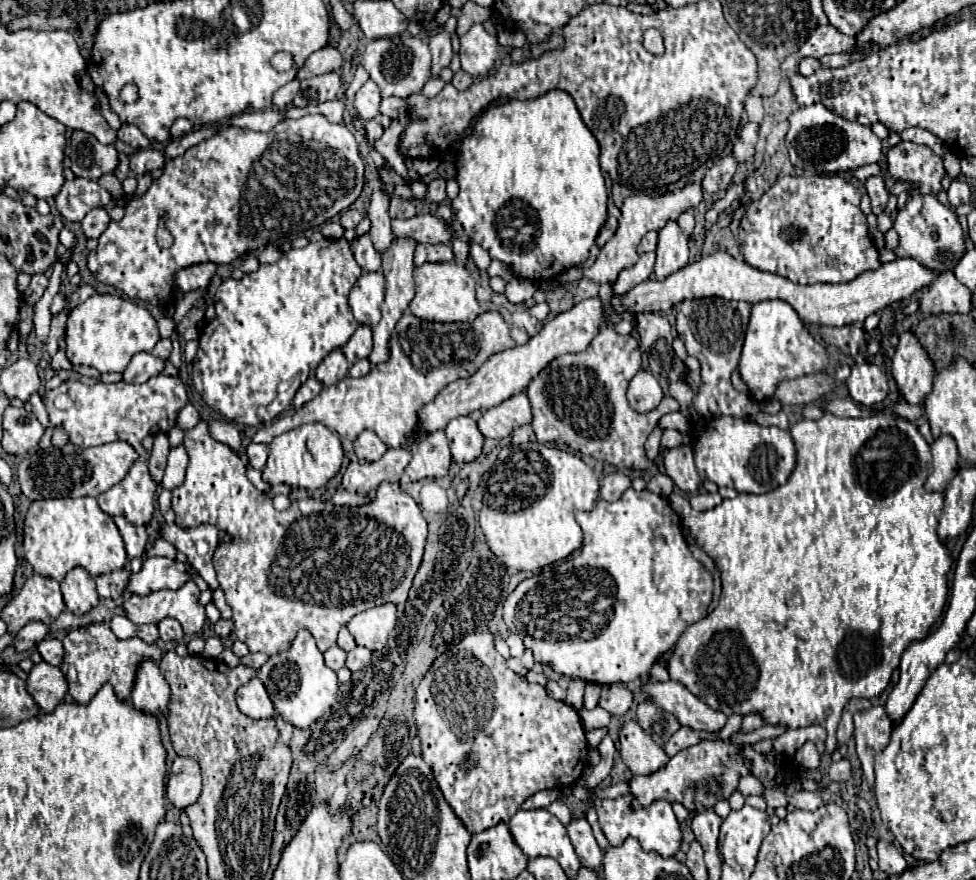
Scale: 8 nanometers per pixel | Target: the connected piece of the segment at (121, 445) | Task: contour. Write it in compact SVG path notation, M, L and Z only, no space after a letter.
M114 441L98 447L80 449L72 443L64 447L50 445L48 449L38 449L34 455L26 455L18 465L18 483L22 495L30 501L38 499L54 499L54 497L98 497L106 493L110 487L120 483L132 463L138 459L138 453L124 441Z

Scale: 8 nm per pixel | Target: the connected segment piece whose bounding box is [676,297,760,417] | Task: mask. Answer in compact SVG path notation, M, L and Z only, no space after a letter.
M720 297L682 301L676 315L676 329L678 329L678 337L686 345L688 355L696 357L702 367L702 385L694 399L696 411L704 417L756 415L760 411L758 405L750 401L750 397L738 393L730 383L730 375L738 367L738 359L744 343L744 323L738 305L734 305L732 301L724 301Z

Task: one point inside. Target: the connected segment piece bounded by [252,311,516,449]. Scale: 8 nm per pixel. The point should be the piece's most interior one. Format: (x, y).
(422, 354)

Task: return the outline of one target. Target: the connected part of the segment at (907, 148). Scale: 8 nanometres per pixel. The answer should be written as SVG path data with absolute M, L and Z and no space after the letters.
M900 141L886 153L886 165L892 179L920 185L916 189L910 189L908 197L938 195L942 191L942 177L946 175L942 157L938 157L926 145Z

